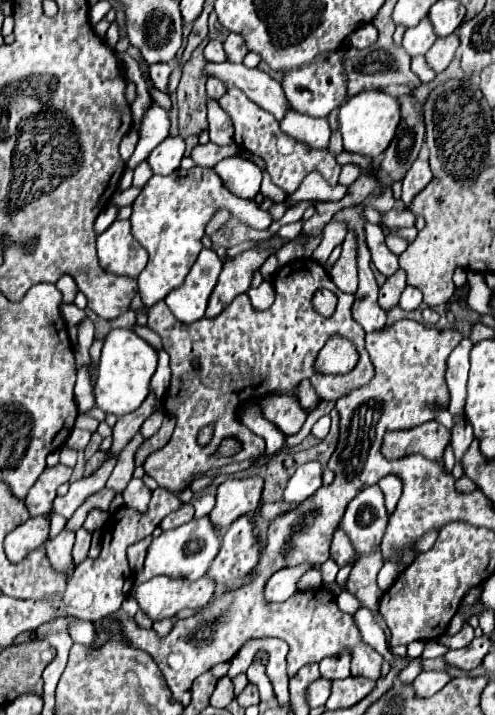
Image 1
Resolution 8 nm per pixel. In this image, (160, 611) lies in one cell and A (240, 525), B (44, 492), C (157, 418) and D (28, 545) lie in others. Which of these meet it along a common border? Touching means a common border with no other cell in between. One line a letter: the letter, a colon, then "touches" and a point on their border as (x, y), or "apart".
A: touches (213, 580)
B: apart
C: apart
D: apart

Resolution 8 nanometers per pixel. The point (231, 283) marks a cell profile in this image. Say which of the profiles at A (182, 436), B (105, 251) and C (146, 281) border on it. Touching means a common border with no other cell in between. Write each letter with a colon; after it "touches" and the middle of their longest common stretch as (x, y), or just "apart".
A: touches (225, 307)
B: apart
C: apart

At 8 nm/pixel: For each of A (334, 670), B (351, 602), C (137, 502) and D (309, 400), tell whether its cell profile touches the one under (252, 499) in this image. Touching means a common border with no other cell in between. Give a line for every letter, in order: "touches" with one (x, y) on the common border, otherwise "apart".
A: apart
B: apart
C: apart
D: apart

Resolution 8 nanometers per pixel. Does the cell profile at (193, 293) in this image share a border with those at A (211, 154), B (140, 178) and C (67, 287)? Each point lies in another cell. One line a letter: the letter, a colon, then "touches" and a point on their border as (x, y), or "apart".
A: apart
B: apart
C: apart

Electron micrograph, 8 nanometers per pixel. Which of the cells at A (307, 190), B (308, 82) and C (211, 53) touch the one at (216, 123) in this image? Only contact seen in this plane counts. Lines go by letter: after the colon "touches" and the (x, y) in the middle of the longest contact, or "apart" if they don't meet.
A: apart
B: apart
C: apart

